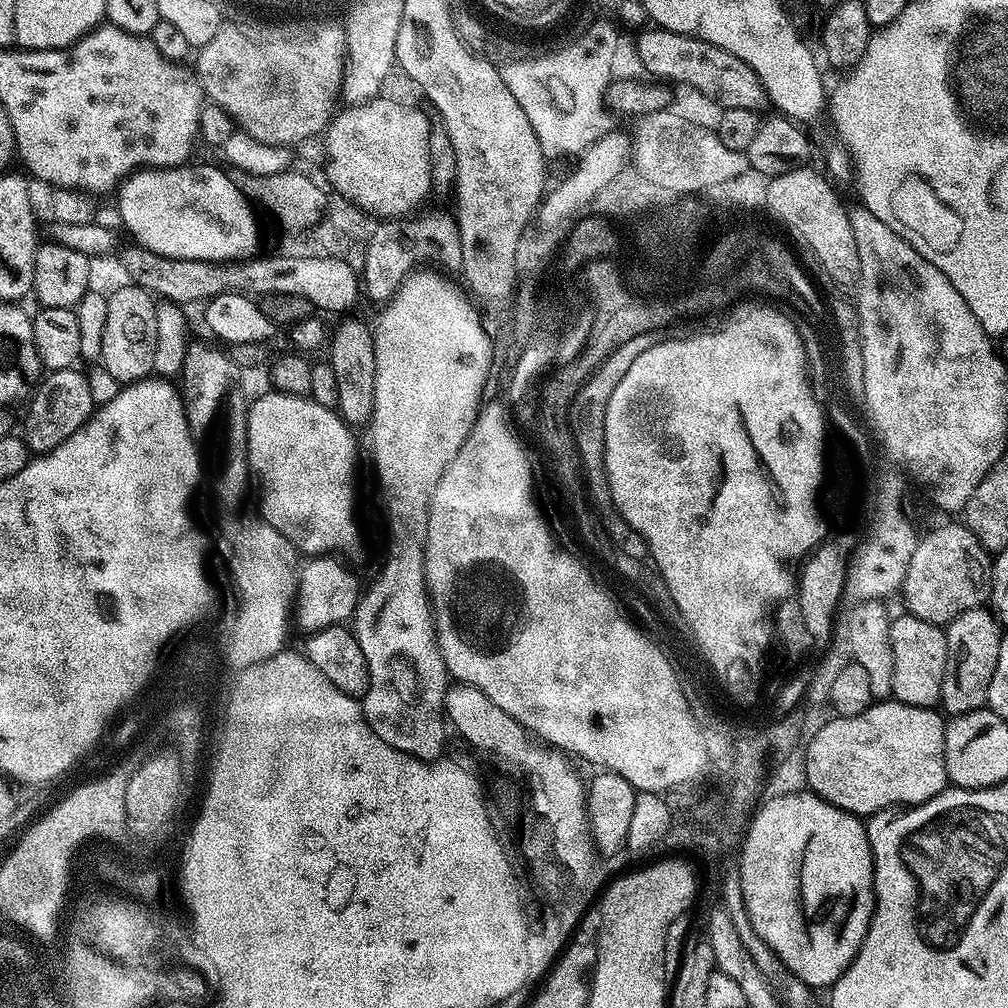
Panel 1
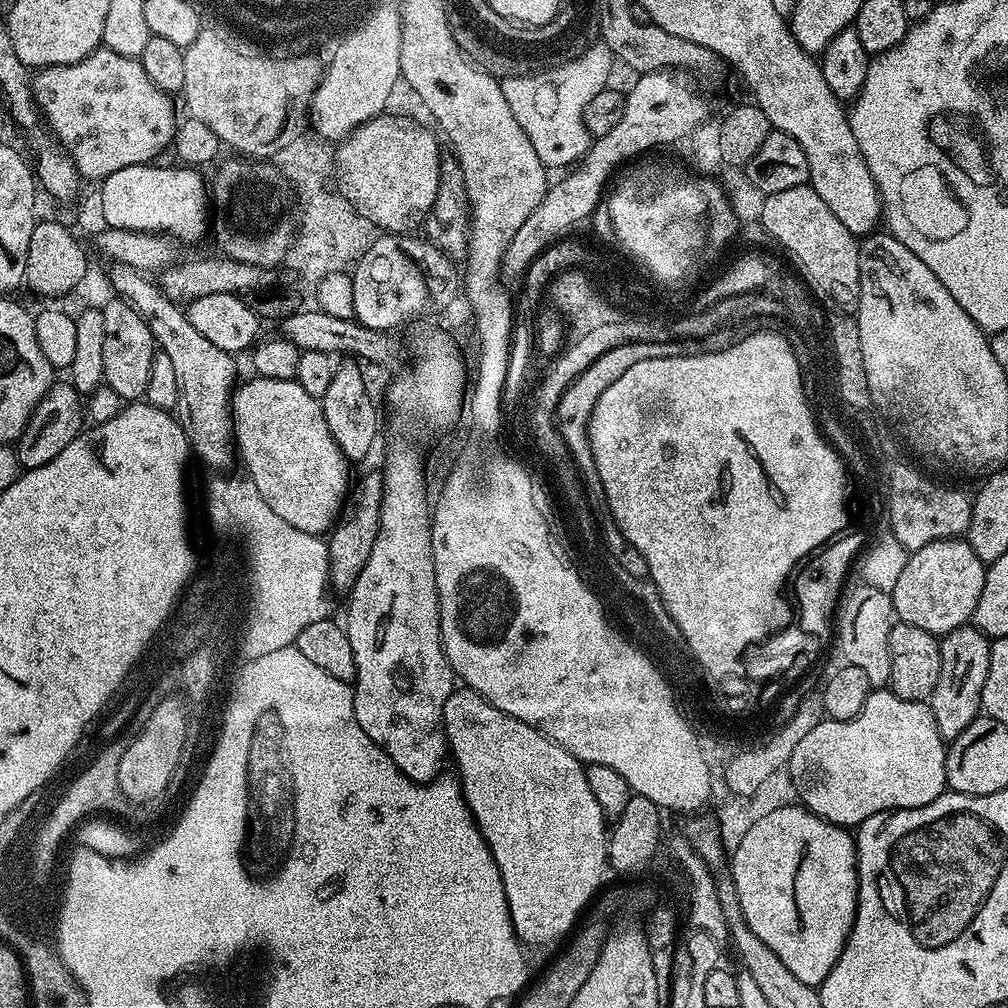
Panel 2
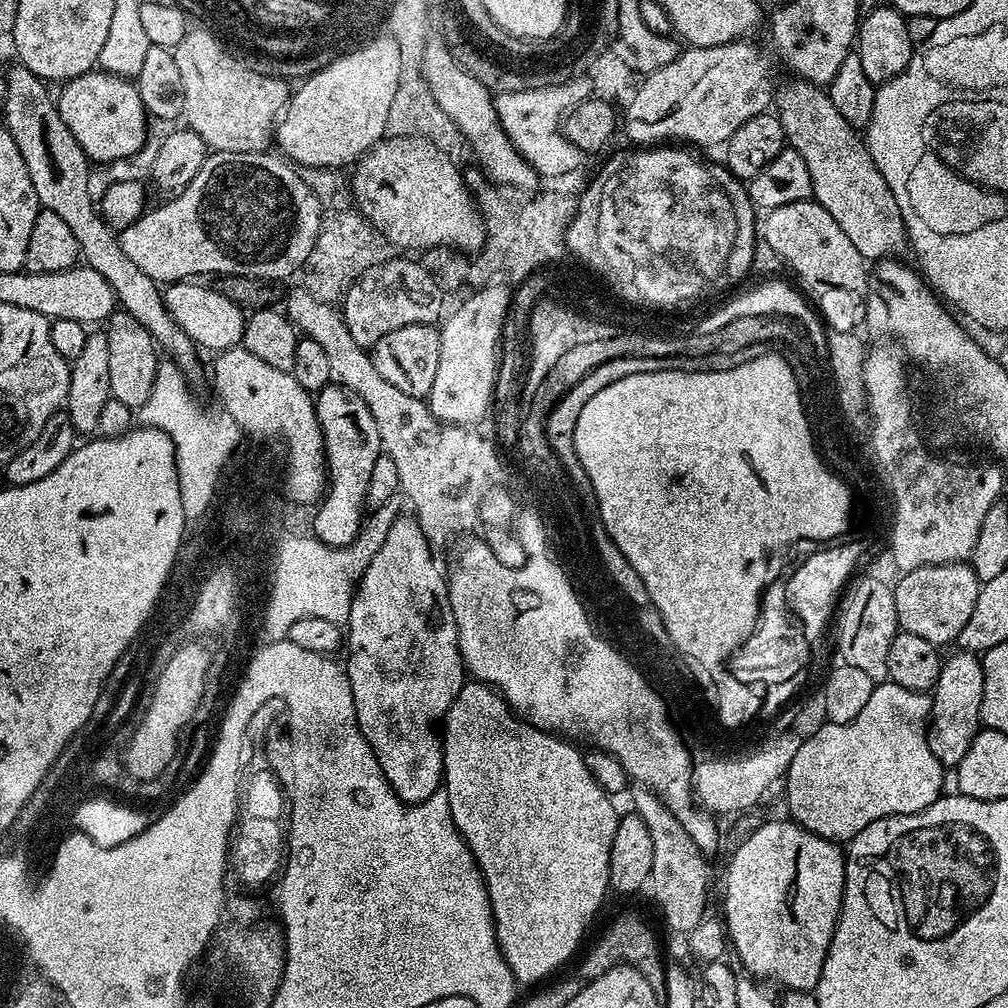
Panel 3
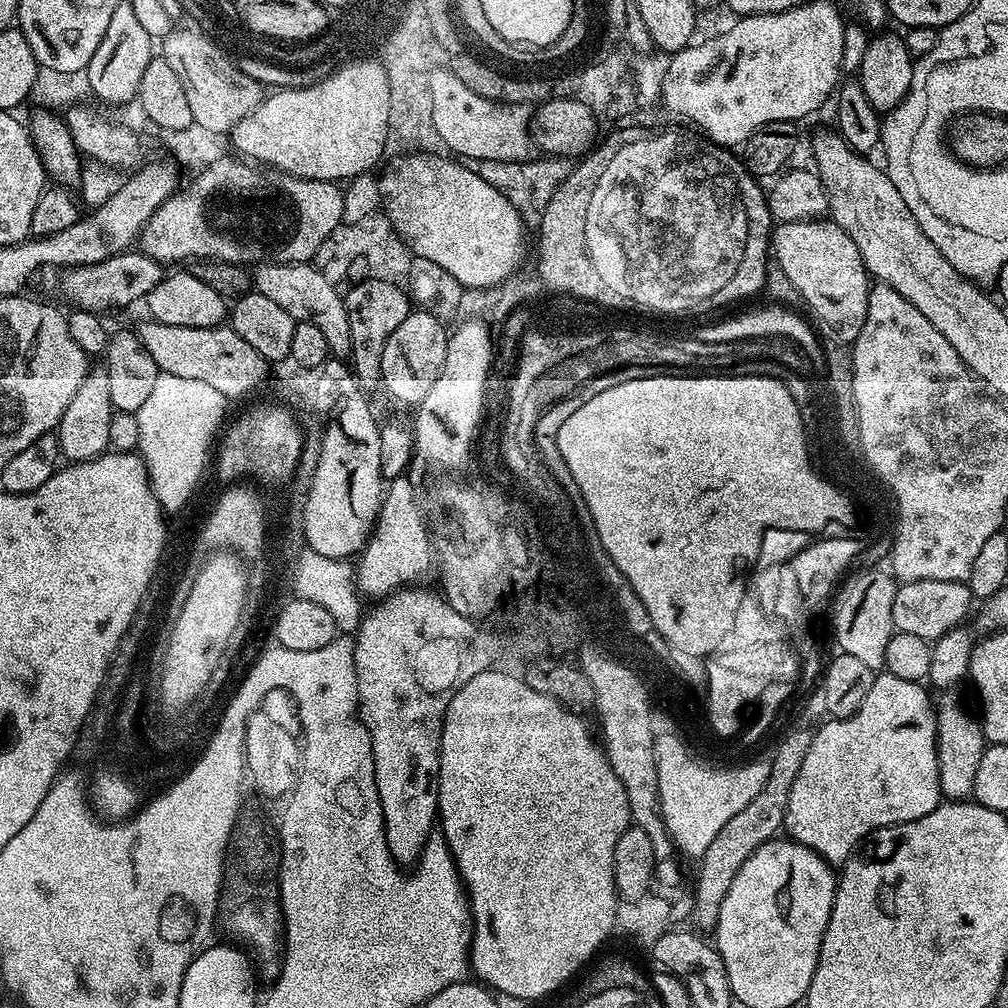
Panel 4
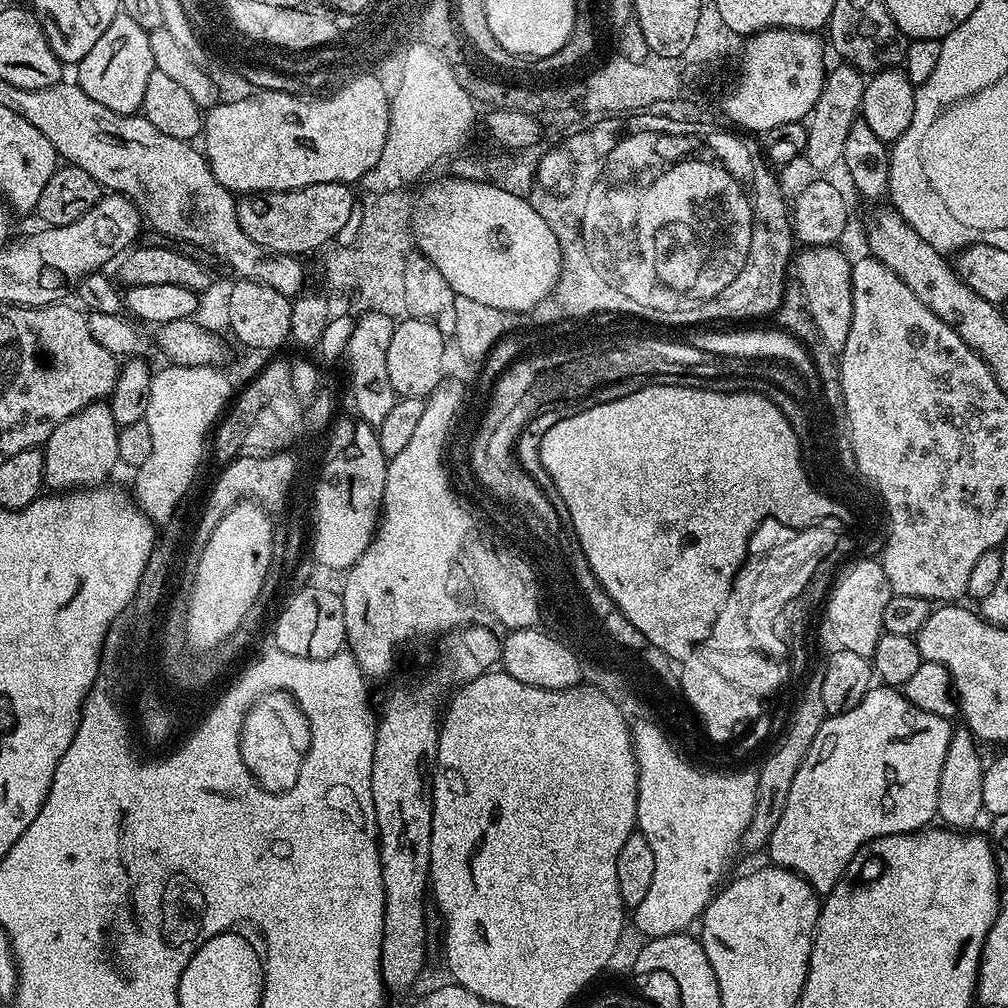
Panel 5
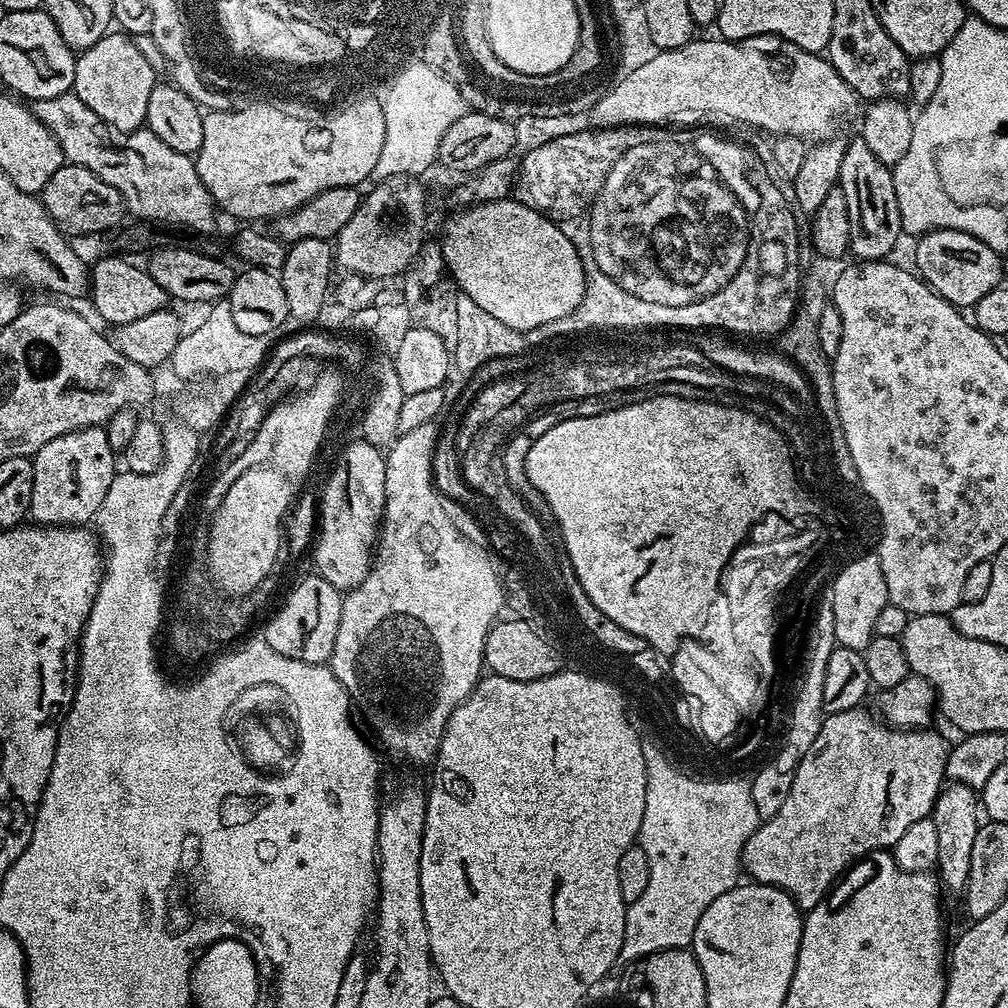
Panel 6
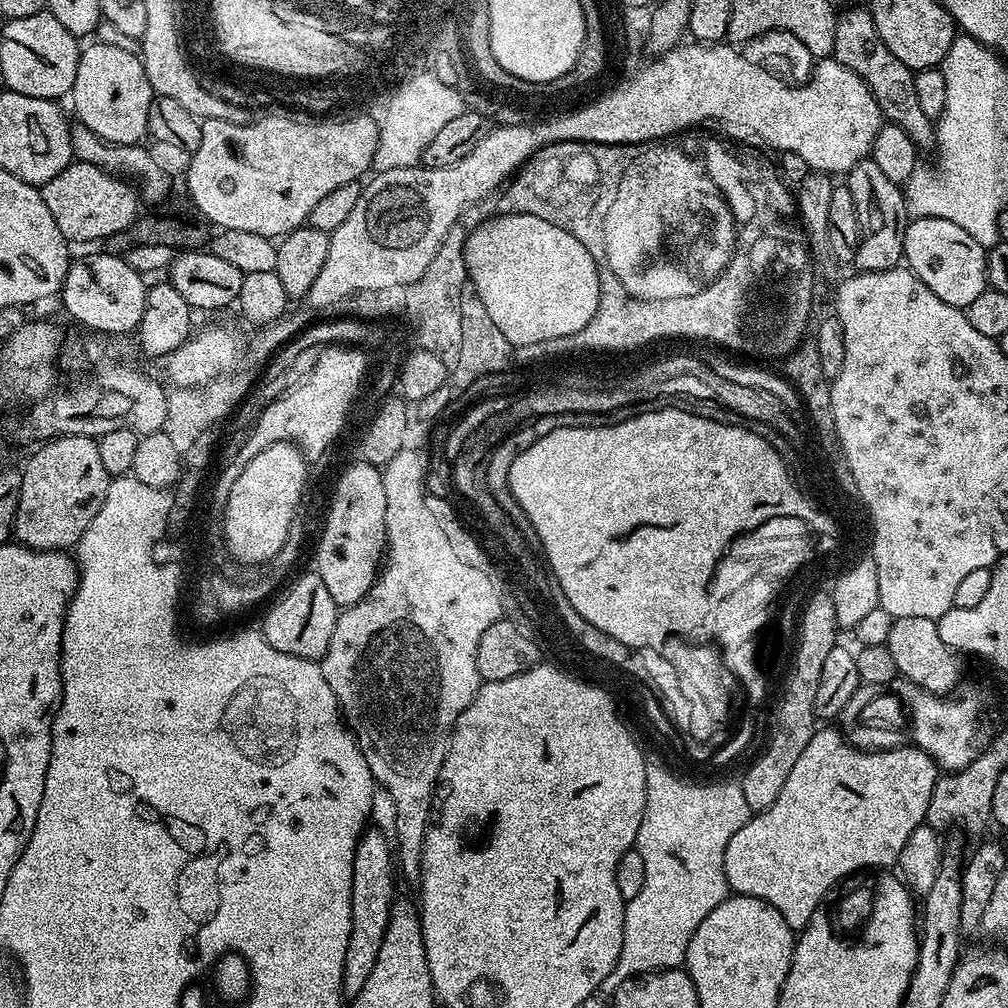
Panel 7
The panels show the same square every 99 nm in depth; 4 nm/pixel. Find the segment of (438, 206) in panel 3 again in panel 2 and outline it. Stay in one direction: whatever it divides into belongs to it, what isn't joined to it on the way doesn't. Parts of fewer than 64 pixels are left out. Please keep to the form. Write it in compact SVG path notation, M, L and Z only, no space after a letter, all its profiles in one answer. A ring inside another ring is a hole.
M381 114L375 116L372 120L367 120L364 124L360 124L358 127L353 128L343 140L339 141L335 145L335 183L340 183L338 187L339 195L344 196L346 202L353 207L353 210L358 213L369 225L377 224L378 227L384 228L385 233L399 233L408 234L413 231L412 227L423 225L426 217L431 213L434 206L435 196L439 192L439 188L442 183L442 177L440 177L440 148L436 145L437 137L433 135L430 130L424 129L422 125L418 124L415 119L405 118L403 116L396 116L391 114Z

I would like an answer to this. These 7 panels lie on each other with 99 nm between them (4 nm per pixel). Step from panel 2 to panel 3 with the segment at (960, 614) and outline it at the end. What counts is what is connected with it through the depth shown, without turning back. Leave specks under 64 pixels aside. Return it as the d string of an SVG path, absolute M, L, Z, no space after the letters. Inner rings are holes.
M968 562L931 564L903 573L894 584L897 625L937 646L945 646L951 640L953 643L962 626L970 622L970 614L974 614L974 602L978 602L981 583Z

